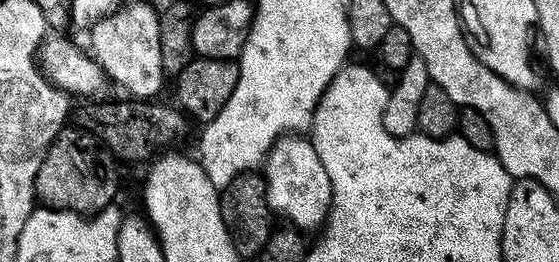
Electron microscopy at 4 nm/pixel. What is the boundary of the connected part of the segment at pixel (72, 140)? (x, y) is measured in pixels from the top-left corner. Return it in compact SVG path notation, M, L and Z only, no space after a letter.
M64 128L53 140L53 144L45 152L45 160L41 160L41 168L37 168L35 181L35 197L44 207L53 210L64 210L69 213L84 216L94 216L107 205L114 203L115 198L115 170L111 167L113 158L105 152L98 138L90 130L82 128Z

